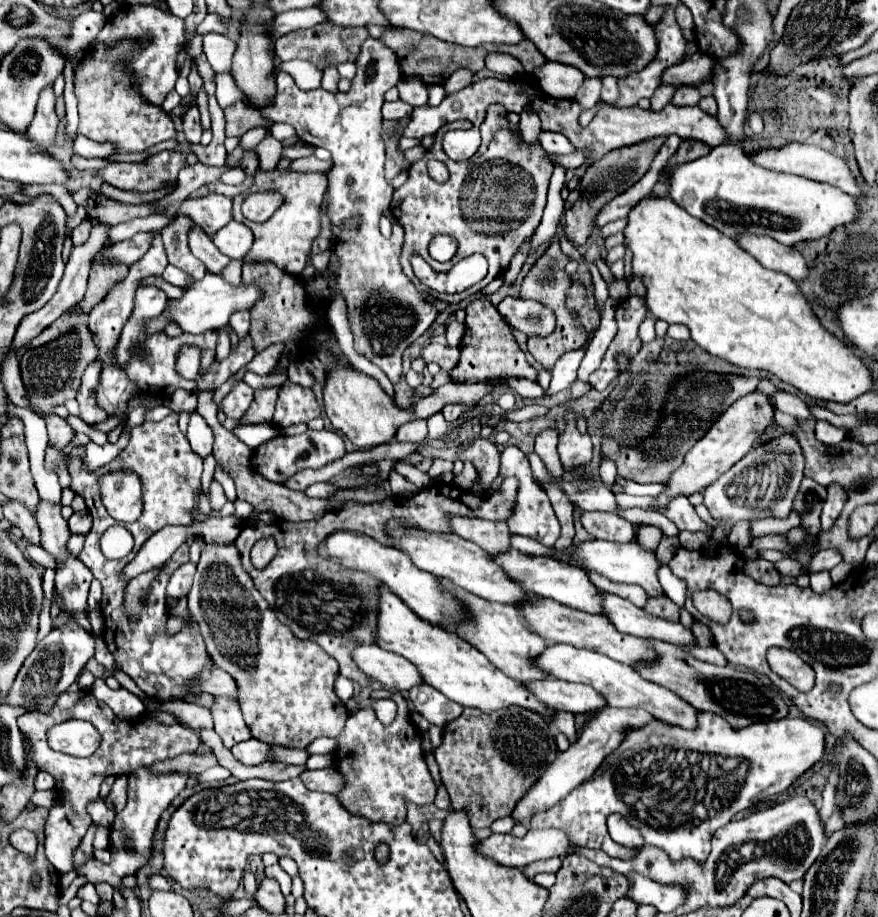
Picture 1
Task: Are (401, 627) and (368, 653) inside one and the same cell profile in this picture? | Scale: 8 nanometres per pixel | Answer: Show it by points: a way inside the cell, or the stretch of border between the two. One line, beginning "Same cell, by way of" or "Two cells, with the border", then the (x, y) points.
Two cells, with the border (374, 643), (383, 648), (383, 650), (404, 656), (409, 662), (412, 662), (418, 668), (424, 683)

